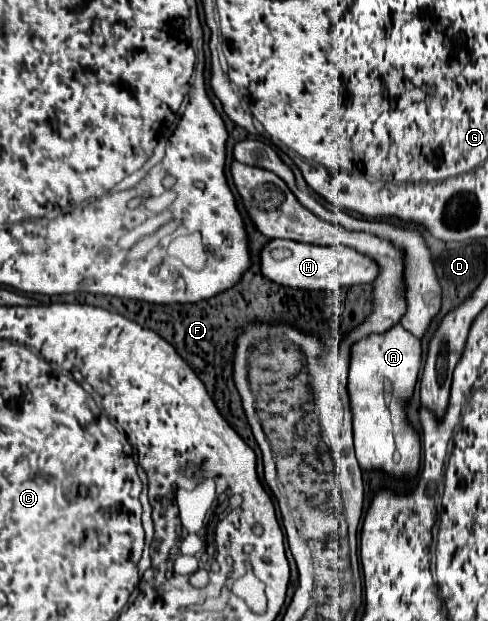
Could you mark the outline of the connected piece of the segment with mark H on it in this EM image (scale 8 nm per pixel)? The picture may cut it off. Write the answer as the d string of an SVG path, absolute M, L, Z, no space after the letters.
M271 240L261 252L261 272L265 278L291 288L303 290L331 290L339 292L343 286L371 284L379 276L377 262L363 256L349 246L311 246L295 240Z

